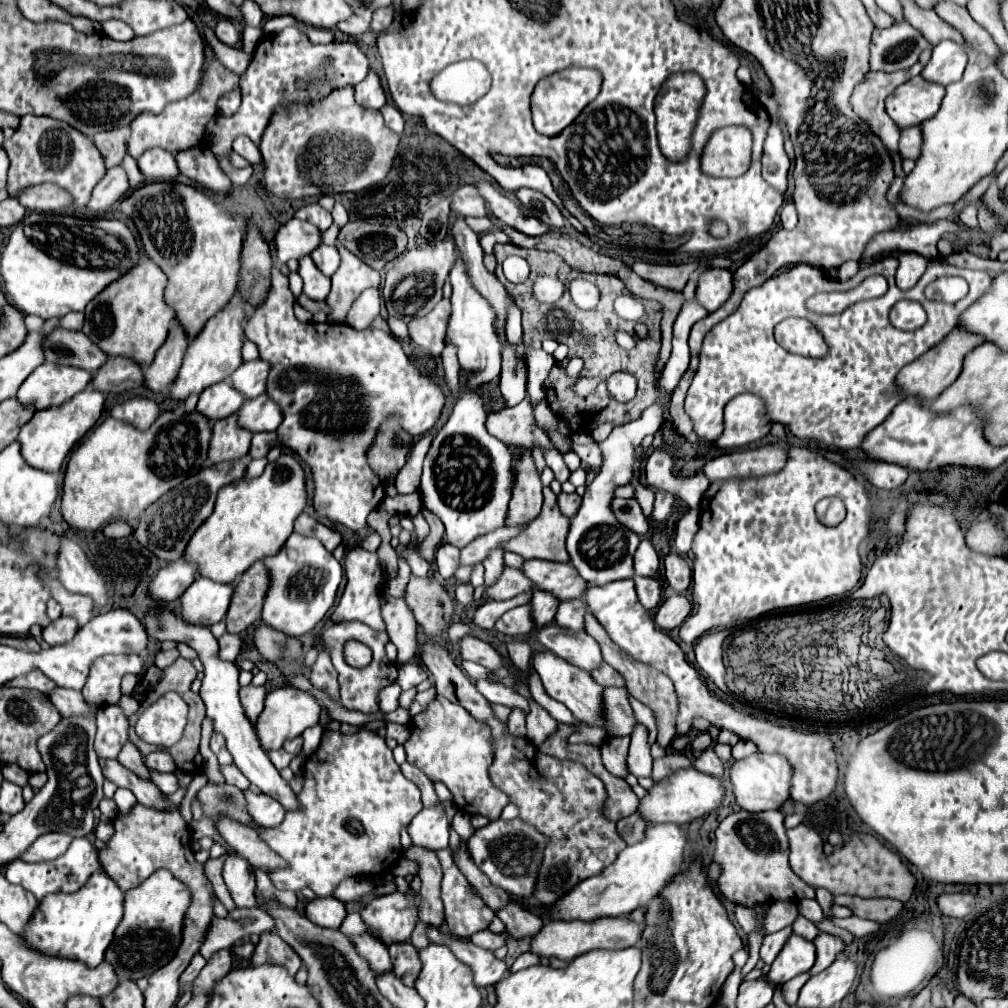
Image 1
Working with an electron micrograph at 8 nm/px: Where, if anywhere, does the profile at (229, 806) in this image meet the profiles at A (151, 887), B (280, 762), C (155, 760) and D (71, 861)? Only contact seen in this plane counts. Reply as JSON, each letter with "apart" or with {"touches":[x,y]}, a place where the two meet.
{"A":"apart","B":"apart","C":"apart","D":"apart"}

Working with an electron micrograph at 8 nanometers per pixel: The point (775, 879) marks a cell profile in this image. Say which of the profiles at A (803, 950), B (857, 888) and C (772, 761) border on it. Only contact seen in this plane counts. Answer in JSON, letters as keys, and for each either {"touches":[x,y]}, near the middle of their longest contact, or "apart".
{"A":"apart","B":{"touches":[791,866]},"C":{"touches":[759,812]}}

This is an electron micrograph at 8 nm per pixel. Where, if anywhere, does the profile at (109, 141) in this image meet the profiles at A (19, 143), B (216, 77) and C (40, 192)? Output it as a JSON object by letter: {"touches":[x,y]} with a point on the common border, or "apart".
{"A":{"touches":[99,152]},"B":{"touches":[126,140]},"C":"apart"}

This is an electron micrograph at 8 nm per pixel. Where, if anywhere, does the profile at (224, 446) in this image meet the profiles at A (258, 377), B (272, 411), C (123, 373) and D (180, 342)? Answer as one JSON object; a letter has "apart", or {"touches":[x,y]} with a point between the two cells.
{"A":"apart","B":{"touches":[242,425]},"C":"apart","D":"apart"}

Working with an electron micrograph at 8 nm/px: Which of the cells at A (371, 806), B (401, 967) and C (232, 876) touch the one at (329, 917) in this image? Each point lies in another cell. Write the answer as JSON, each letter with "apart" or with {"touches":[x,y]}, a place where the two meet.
{"A":{"touches":[324,896]},"B":"apart","C":"apart"}

